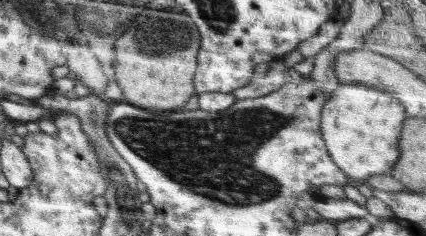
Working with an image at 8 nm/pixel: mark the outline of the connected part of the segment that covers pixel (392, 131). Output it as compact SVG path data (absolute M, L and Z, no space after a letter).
M341 84L326 100L319 119L320 136L330 159L350 181L366 181L370 176L392 171L400 158L400 130L404 110L394 96L362 84Z

